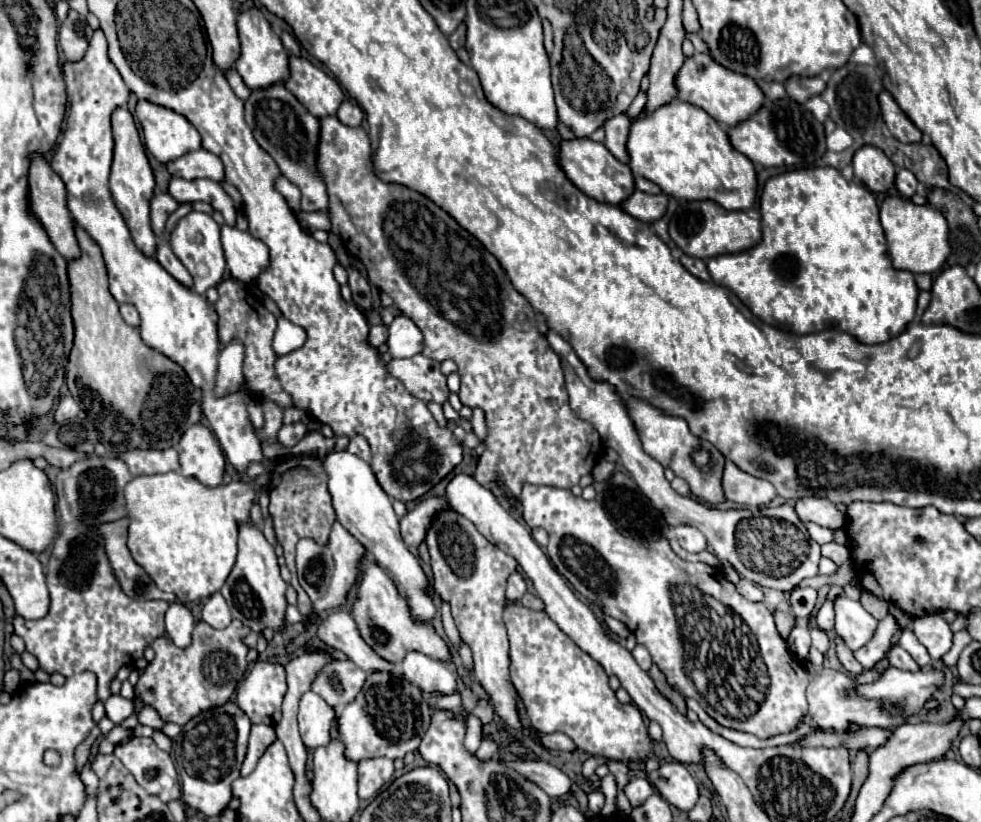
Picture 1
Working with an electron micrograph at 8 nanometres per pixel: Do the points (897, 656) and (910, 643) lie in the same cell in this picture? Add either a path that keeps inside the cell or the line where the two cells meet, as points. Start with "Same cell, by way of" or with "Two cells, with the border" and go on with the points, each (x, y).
Two cells, with the border (898, 643), (901, 648), (909, 652), (913, 660), (920, 666), (920, 669)

